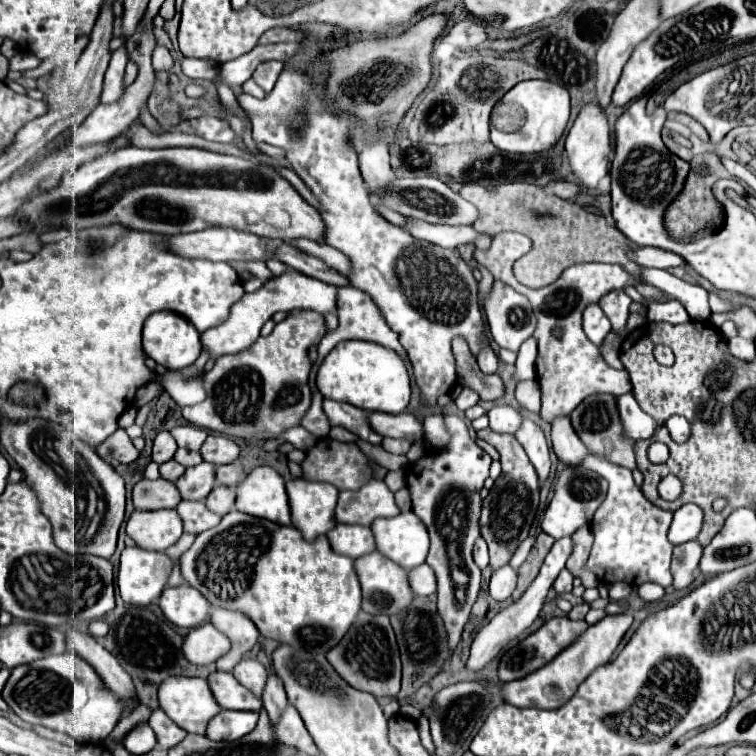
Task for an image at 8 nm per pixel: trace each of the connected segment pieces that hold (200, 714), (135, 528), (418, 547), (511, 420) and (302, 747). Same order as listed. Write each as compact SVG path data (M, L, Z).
M197 677L165 679L165 683L161 683L159 687L159 705L169 715L169 719L181 725L187 733L199 733L199 735L205 735L209 721L221 711L217 701L213 699L213 693L209 691L207 679L197 679Z
M175 509L133 511L127 521L127 535L149 551L163 551L177 543L183 533L183 523Z
M405 511L389 519L377 519L371 529L377 541L377 551L397 561L407 571L425 563L429 535L413 511Z
M497 405L489 413L489 427L497 433L515 433L521 425L521 415L511 405Z
M287 705L287 709L283 711L283 715L277 723L275 735L277 735L277 739L281 739L281 743L291 745L291 747L295 747L307 755L321 755L319 749L315 747L311 735L307 733L303 721L301 721L299 711L293 705Z

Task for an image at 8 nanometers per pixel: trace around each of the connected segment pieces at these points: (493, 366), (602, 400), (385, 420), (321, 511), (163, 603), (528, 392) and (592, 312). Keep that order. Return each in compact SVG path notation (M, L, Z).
M487 341L487 345L481 347L481 351L479 351L479 355L477 355L477 363L479 363L479 369L481 369L483 373L495 373L495 371L497 371L499 359L497 359L495 351L491 349L489 341Z
M591 395L591 397L587 397L571 413L571 423L573 423L573 429L577 431L577 435L581 437L581 441L585 443L585 447L589 451L599 453L599 455L607 457L609 461L613 461L617 465L623 465L627 469L635 469L637 467L635 451L633 451L635 439L627 439L625 433L623 433L615 395Z
M373 411L373 413L369 413L369 425L375 433L379 433L383 437L395 437L395 439L405 437L409 441L423 437L423 425L409 413L389 415L389 413Z
M291 479L287 481L289 503L293 511L293 525L307 541L329 533L335 527L337 487L319 481Z
M181 585L165 587L159 599L159 607L173 625L193 629L207 619L211 603L203 599L203 595L195 587Z
M529 379L525 383L519 383L517 385L517 391L515 391L515 397L517 397L519 405L525 407L527 411L537 413L539 407L541 407L541 389L537 387L537 381L535 379Z
M589 305L583 311L583 331L597 347L601 347L605 335L611 331L611 323L599 305Z

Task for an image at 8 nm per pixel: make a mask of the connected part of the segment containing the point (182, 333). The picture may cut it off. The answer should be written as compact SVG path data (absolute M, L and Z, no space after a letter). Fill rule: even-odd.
M157 311L151 313L143 325L143 349L147 357L157 361L167 369L183 369L191 365L201 353L201 341L195 327L181 315L173 315L173 311Z

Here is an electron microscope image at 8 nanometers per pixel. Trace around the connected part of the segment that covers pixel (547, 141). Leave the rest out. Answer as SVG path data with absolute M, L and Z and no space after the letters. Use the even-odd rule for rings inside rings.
M521 81L507 91L491 113L491 141L509 153L539 153L553 147L569 121L569 93L551 81Z

